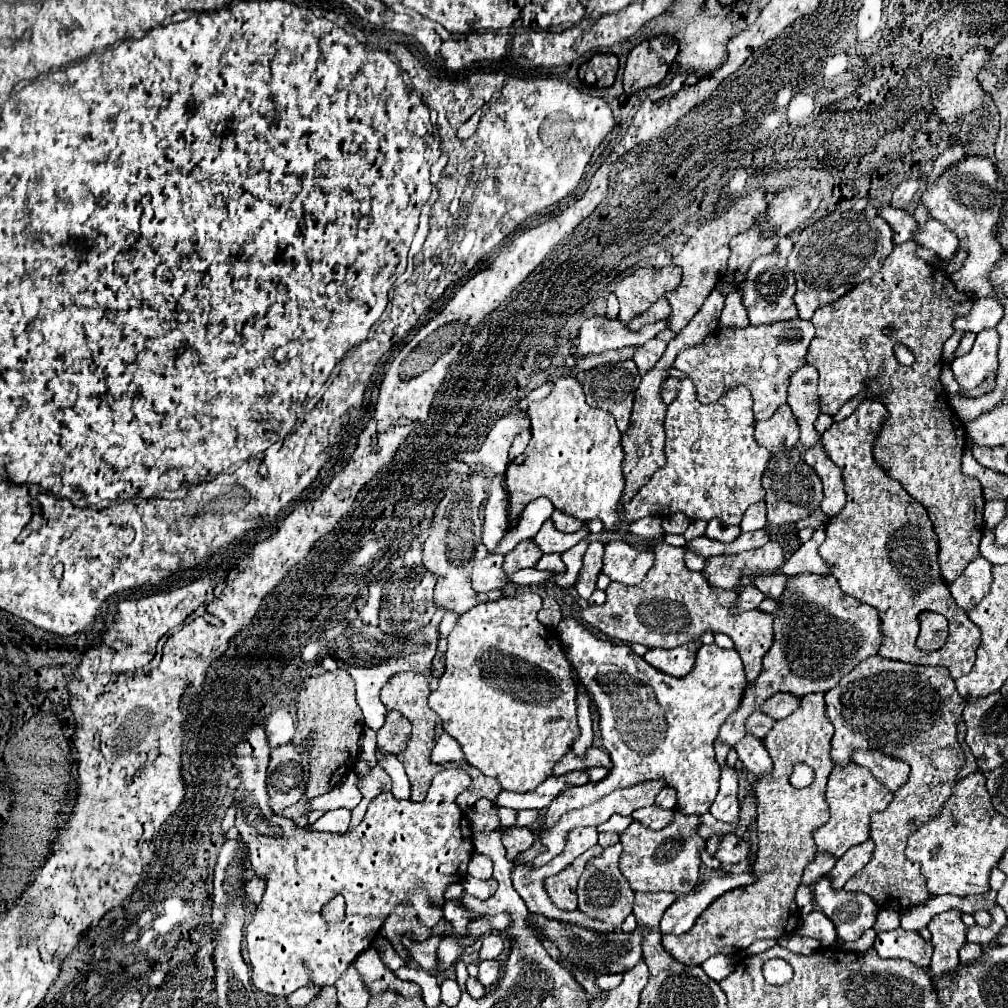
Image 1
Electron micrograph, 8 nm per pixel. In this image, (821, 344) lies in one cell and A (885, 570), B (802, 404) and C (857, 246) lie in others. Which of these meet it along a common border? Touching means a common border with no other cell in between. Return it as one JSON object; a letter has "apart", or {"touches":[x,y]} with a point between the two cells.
{"A":{"touches":[904,489]},"B":{"touches":[817,384]},"C":{"touches":[856,285]}}

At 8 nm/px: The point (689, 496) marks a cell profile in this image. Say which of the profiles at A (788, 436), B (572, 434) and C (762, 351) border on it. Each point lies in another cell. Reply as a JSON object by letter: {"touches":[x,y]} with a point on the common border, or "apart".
{"A":{"touches":[758,442]},"B":{"touches":[620,515]},"C":{"touches":[722,395]}}

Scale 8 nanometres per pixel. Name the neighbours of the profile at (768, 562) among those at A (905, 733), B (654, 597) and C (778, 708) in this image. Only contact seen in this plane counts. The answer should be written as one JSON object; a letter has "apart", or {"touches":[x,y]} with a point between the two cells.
{"A":"apart","B":{"touches":[715,586]},"C":"apart"}

